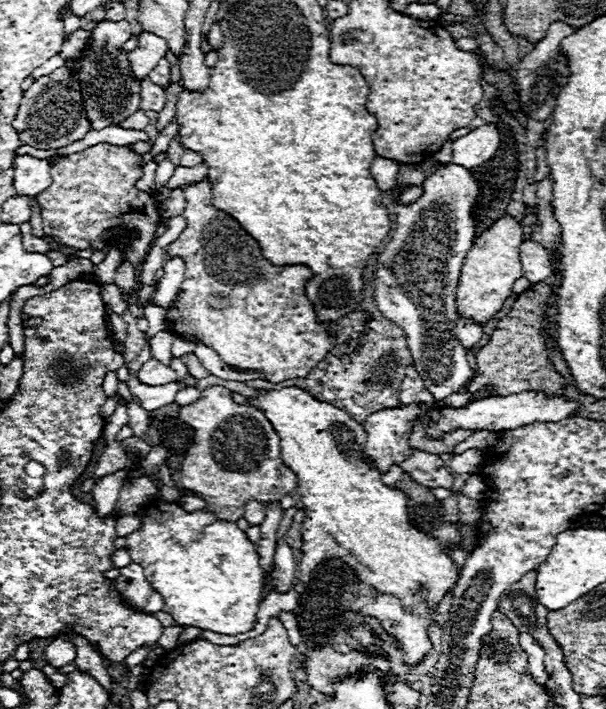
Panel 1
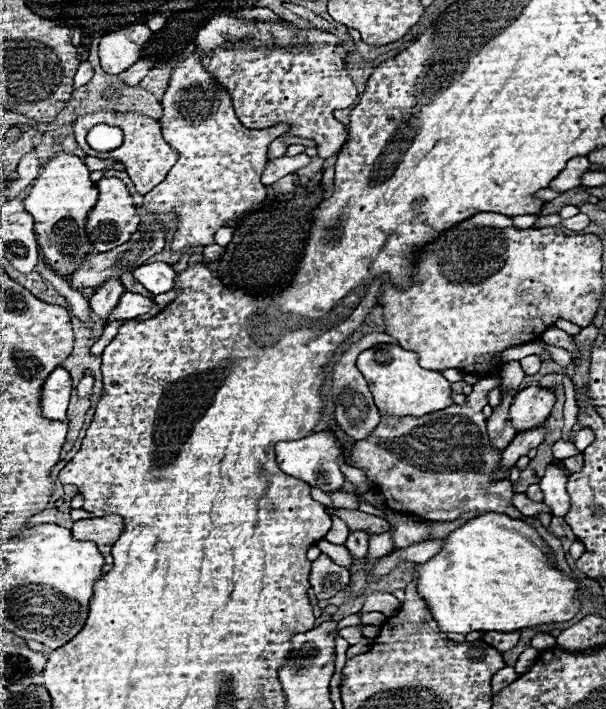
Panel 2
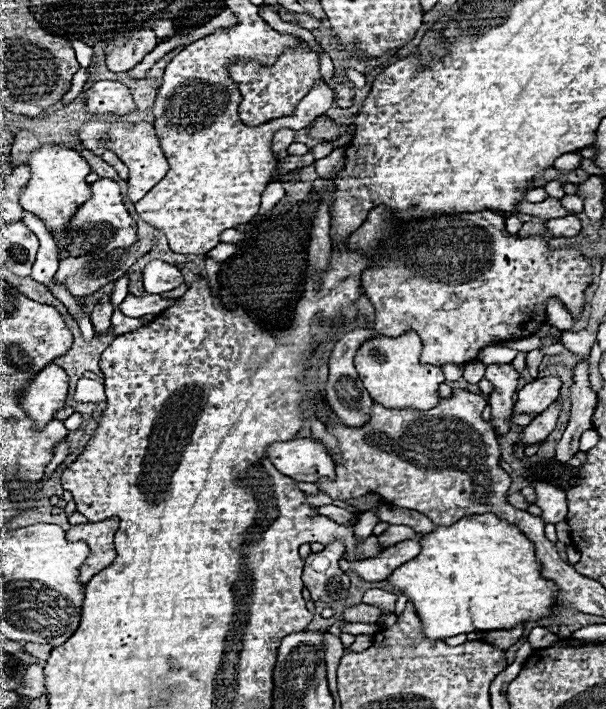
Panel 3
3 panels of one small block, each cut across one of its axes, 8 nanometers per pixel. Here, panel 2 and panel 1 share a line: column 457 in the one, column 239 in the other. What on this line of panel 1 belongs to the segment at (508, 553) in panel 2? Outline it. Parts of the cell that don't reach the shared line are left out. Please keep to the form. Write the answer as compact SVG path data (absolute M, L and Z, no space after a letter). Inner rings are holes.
M150 500L142 506L138 516L142 520L142 528L126 536L126 550L134 564L144 566L144 576L164 600L162 610L174 618L176 626L196 626L200 630L212 630L228 636L252 630L266 574L258 564L256 546L248 542L236 522L218 520L216 514L206 508L186 512L176 502L164 500Z

